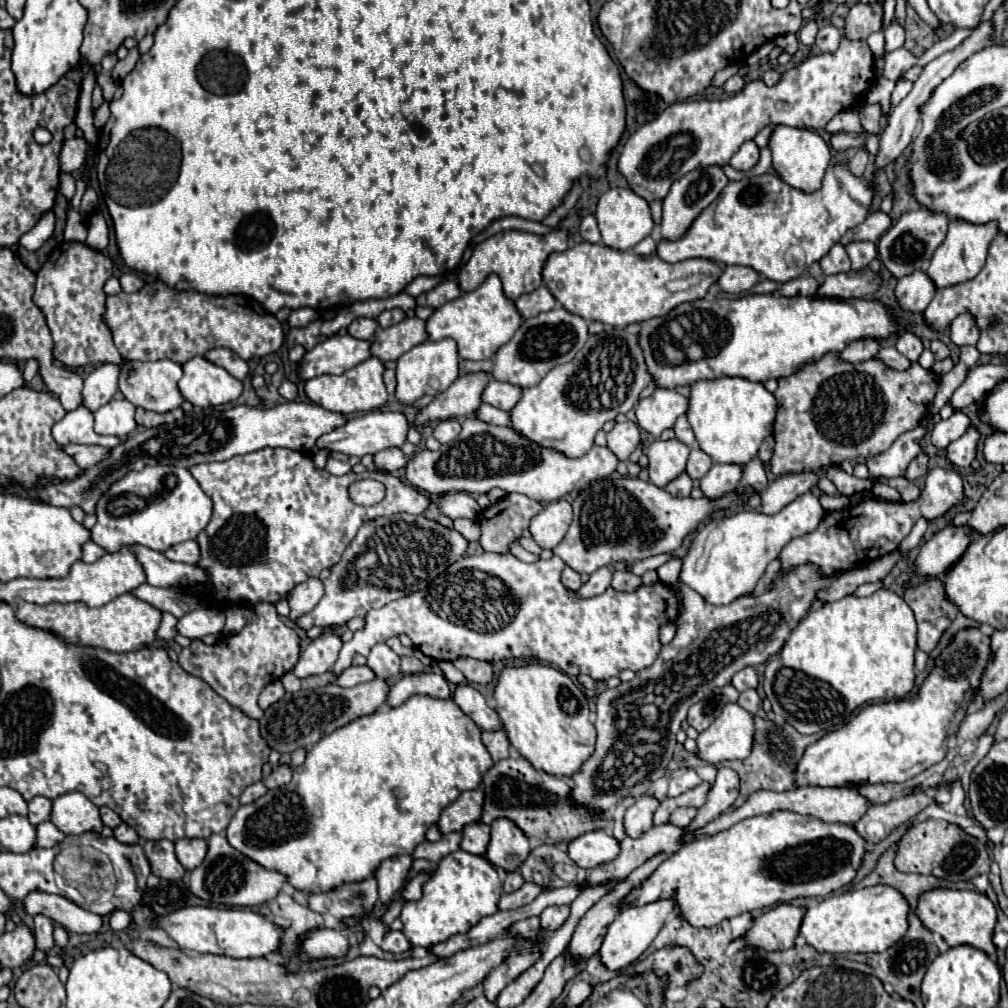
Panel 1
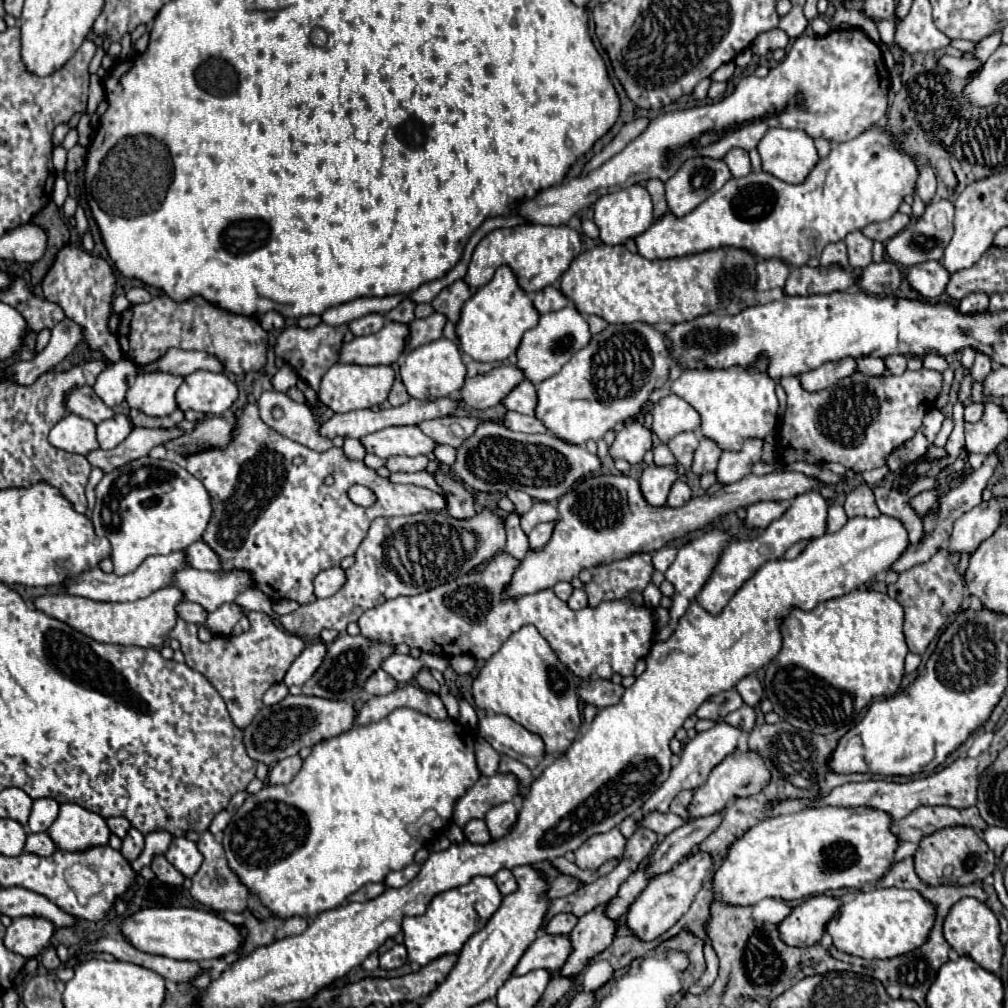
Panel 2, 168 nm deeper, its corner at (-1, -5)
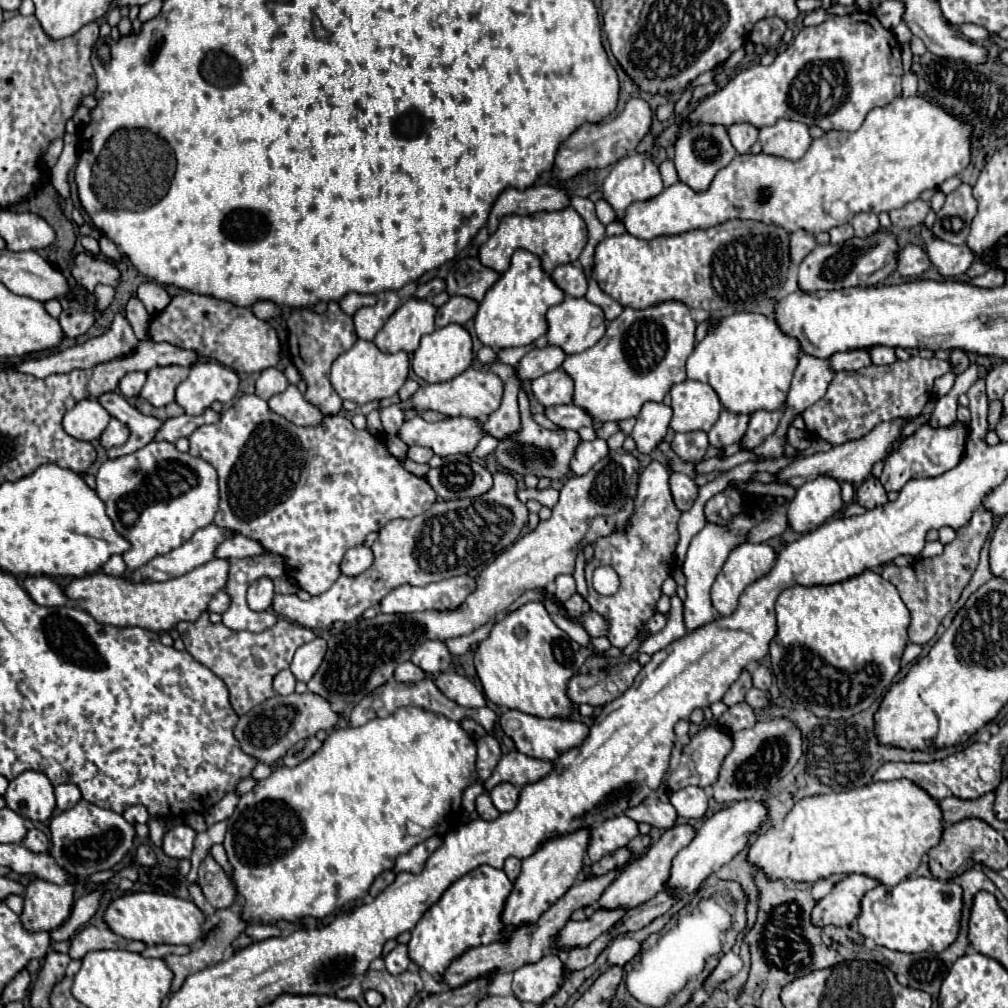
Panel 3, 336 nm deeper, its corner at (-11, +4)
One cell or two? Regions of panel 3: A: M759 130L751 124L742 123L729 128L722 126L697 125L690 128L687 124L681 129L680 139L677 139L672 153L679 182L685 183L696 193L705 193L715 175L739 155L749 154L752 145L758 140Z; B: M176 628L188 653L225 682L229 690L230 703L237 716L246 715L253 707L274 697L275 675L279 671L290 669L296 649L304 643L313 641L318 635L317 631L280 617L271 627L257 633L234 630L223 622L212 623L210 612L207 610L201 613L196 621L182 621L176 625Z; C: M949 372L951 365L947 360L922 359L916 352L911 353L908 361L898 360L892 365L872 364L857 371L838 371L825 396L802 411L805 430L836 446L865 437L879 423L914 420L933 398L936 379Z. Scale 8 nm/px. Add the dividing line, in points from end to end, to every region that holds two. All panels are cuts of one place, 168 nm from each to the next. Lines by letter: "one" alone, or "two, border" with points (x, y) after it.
A: two, border (728, 128), (727, 134), (730, 143), (738, 153)
B: one
C: one

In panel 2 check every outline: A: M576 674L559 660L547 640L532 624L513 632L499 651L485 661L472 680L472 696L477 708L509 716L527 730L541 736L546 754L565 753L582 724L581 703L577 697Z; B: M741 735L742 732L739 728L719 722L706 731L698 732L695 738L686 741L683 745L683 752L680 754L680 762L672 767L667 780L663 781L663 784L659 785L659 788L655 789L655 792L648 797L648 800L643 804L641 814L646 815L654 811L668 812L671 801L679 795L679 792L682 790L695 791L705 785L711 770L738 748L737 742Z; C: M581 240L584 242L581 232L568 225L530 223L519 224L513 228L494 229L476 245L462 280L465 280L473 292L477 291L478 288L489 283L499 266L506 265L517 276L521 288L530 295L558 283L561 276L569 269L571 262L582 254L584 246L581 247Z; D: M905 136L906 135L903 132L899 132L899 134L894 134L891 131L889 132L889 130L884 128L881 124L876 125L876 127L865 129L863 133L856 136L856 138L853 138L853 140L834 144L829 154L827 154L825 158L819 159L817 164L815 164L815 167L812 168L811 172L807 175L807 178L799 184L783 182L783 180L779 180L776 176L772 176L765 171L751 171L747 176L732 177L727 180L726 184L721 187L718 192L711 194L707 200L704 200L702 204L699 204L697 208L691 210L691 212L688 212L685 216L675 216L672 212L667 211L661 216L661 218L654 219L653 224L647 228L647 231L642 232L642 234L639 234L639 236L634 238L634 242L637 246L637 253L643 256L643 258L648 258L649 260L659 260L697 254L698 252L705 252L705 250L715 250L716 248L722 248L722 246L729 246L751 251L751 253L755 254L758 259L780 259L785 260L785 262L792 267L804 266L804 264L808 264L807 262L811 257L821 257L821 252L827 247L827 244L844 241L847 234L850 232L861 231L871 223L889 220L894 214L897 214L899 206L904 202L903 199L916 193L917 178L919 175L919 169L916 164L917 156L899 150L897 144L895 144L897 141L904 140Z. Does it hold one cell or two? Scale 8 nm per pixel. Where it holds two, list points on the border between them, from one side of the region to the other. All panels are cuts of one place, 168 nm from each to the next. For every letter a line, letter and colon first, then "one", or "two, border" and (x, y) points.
A: one
B: one
C: one
D: one

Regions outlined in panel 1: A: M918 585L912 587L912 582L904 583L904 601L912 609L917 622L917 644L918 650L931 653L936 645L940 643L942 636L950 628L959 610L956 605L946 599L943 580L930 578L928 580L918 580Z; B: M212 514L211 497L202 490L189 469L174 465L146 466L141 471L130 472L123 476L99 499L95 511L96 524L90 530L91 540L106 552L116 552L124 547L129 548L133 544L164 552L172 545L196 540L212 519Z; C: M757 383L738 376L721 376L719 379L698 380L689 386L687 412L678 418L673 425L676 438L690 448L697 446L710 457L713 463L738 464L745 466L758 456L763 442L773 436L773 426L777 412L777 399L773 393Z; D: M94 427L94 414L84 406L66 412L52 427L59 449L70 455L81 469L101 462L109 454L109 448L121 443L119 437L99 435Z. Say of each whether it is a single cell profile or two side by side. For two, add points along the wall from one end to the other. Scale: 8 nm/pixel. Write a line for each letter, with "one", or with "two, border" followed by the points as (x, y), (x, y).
A: one
B: one
C: two, border (686, 414), (691, 430), (696, 445)
D: two, border (59, 446), (69, 443), (83, 443), (101, 445), (108, 448)

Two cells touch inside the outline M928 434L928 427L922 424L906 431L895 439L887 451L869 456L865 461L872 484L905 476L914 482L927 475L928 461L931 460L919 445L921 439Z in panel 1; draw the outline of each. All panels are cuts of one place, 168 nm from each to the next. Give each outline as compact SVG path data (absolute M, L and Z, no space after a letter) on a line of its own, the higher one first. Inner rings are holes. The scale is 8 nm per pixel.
M919 424L914 429L897 437L887 451L869 456L865 464L872 484L905 476L908 464L923 452L919 444L927 434L928 427Z
M919 453L919 455L914 457L914 459L912 459L912 462L908 464L908 468L906 468L905 474L906 479L909 479L909 481L914 482L914 480L927 475L927 472L929 471L928 461L930 460L931 458L928 457L926 453Z

